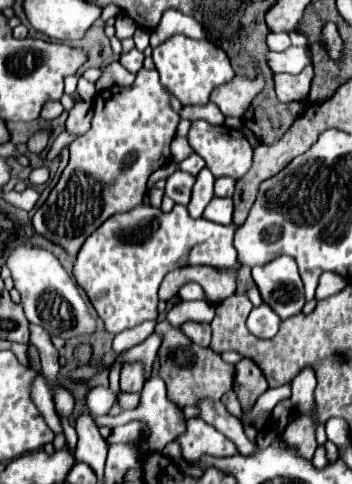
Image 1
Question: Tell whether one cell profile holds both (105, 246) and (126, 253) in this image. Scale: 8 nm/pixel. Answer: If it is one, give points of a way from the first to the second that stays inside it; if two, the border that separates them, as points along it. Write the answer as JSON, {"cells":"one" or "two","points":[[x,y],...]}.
{"cells":"one","points":[[109,244]]}

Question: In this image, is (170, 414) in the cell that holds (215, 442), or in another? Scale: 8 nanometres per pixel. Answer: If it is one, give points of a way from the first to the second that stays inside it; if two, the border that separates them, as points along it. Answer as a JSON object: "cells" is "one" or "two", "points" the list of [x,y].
{"cells":"two","points":[[174,442],[175,437],[178,437],[181,433],[185,432],[186,419]]}

